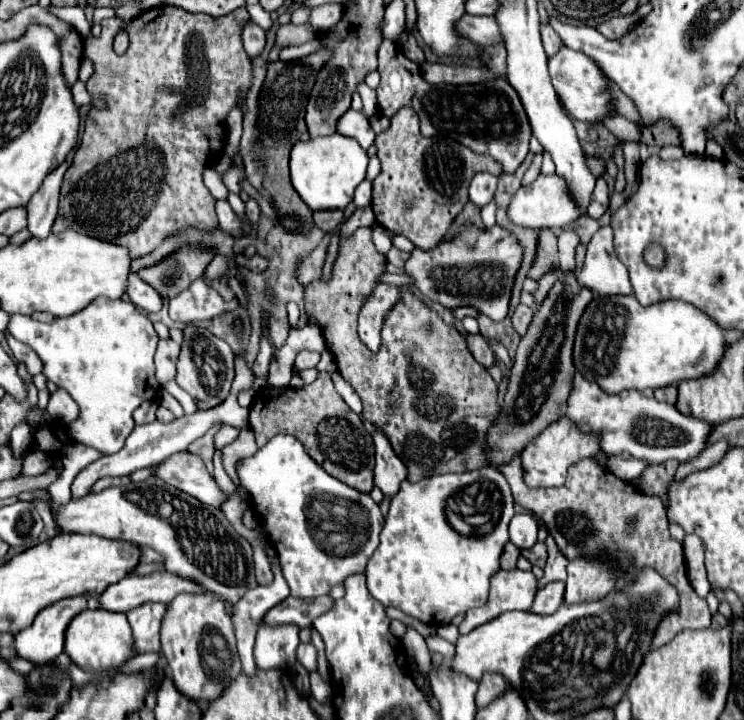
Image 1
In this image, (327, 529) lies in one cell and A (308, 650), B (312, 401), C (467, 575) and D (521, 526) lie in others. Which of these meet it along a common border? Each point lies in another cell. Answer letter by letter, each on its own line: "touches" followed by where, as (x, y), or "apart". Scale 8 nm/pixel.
A: apart
B: touches (315, 461)
C: touches (377, 547)
D: apart

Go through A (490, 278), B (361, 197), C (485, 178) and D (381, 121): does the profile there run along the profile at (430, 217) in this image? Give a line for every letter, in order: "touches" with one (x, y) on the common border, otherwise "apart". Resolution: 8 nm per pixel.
A: touches (429, 249)
B: touches (371, 194)
C: touches (474, 176)
D: touches (385, 129)

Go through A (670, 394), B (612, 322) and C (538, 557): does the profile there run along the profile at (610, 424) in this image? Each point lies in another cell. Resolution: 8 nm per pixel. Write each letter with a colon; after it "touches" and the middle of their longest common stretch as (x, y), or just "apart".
A: touches (663, 401)
B: touches (602, 389)
C: apart

